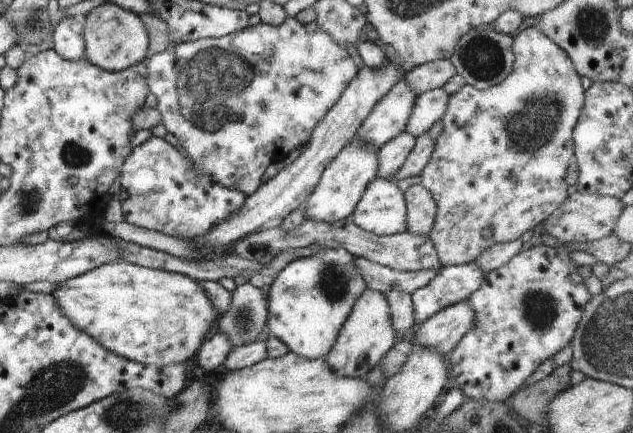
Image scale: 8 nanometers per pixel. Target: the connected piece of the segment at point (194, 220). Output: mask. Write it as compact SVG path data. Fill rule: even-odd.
M155 136L132 148L125 157L120 182L121 192L115 198L121 203L125 221L188 241L209 234L237 212L248 197L239 190L215 184L189 156L183 156L164 138Z

